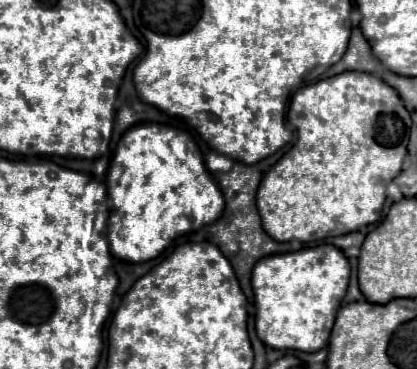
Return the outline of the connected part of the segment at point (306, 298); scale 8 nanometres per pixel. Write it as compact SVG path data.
M333 244L271 254L255 264L251 284L257 308L257 336L275 350L317 352L327 346L337 308L347 292L349 262Z

